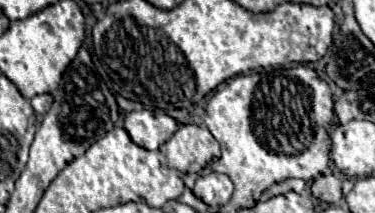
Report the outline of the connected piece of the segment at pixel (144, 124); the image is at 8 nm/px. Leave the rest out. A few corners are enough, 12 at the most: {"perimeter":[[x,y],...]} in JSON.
{"perimeter":[[159,108],[125,116],[133,142],[159,150],[177,122]]}

